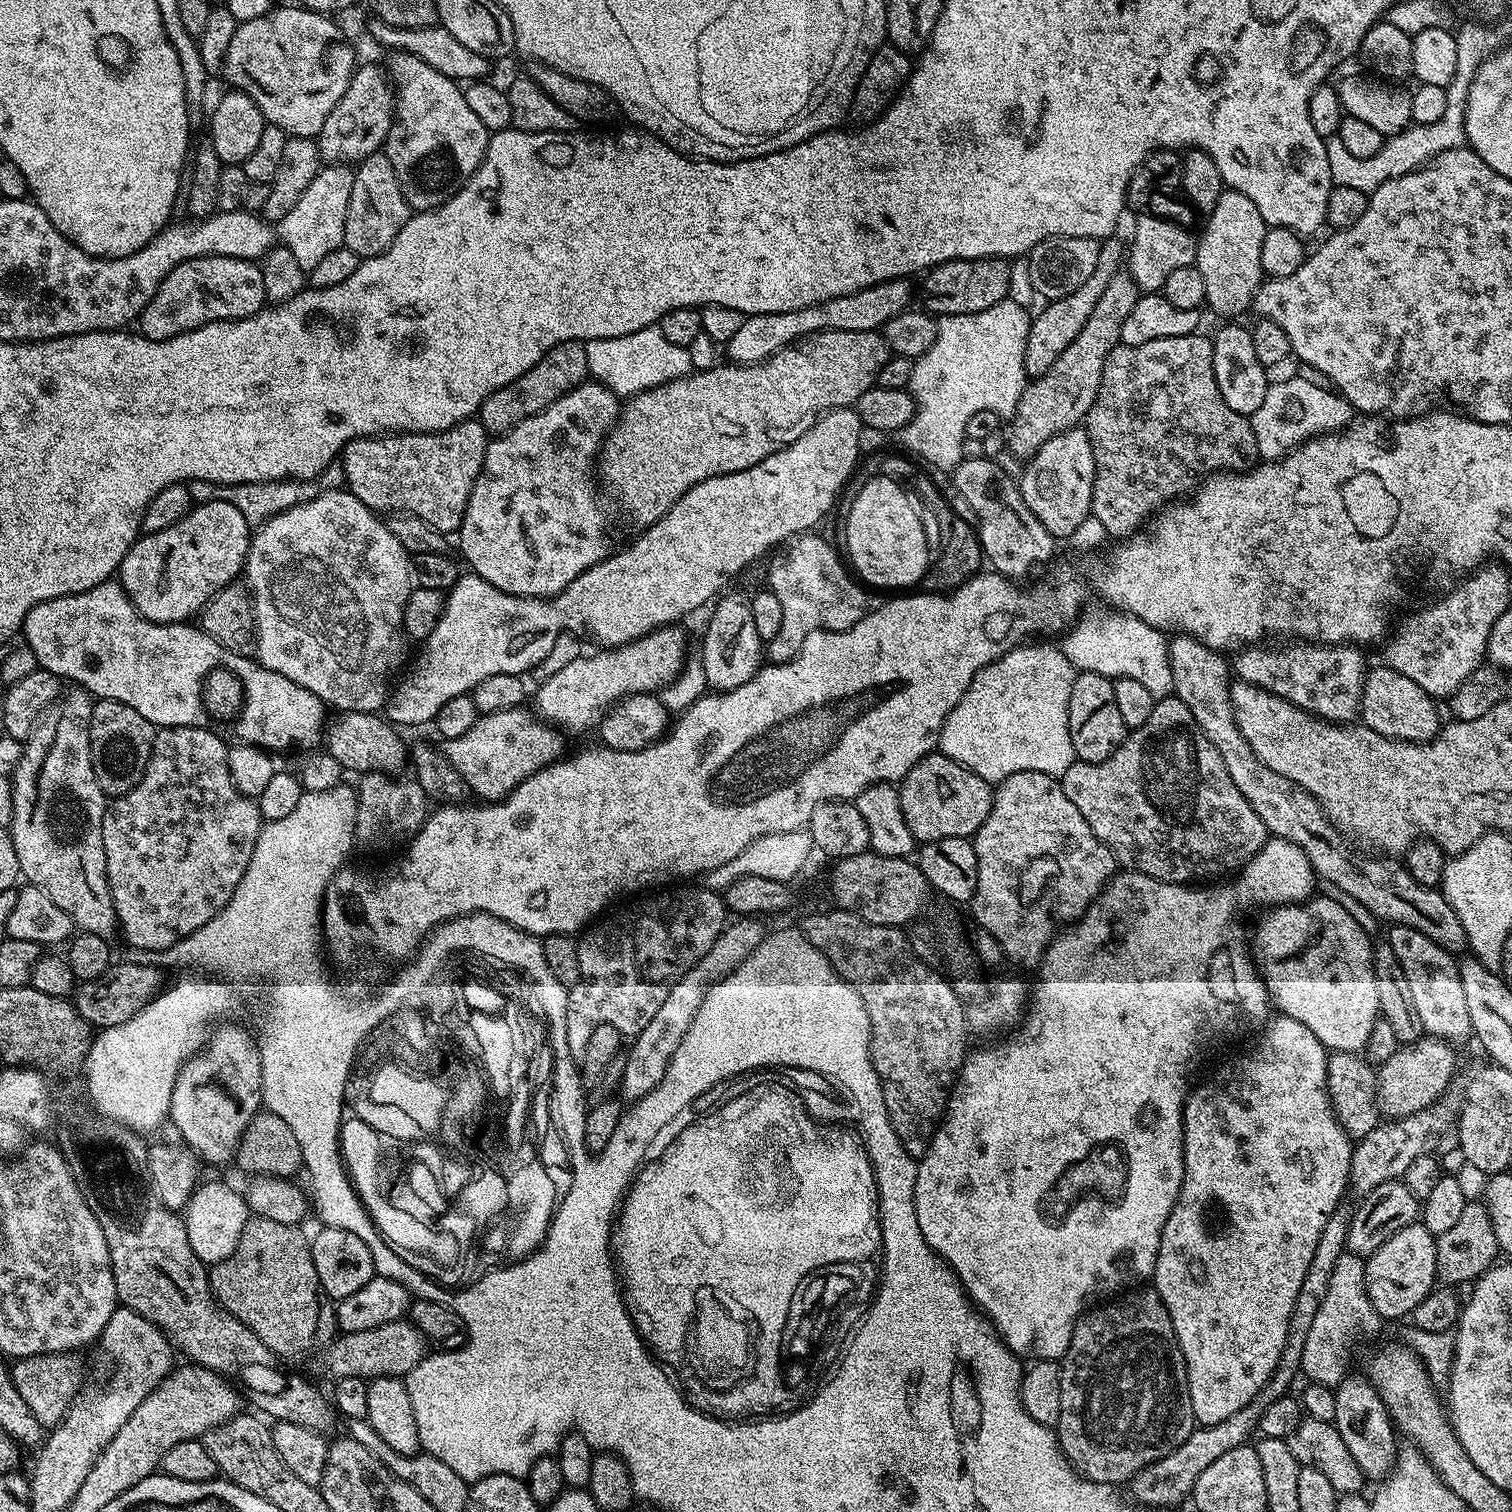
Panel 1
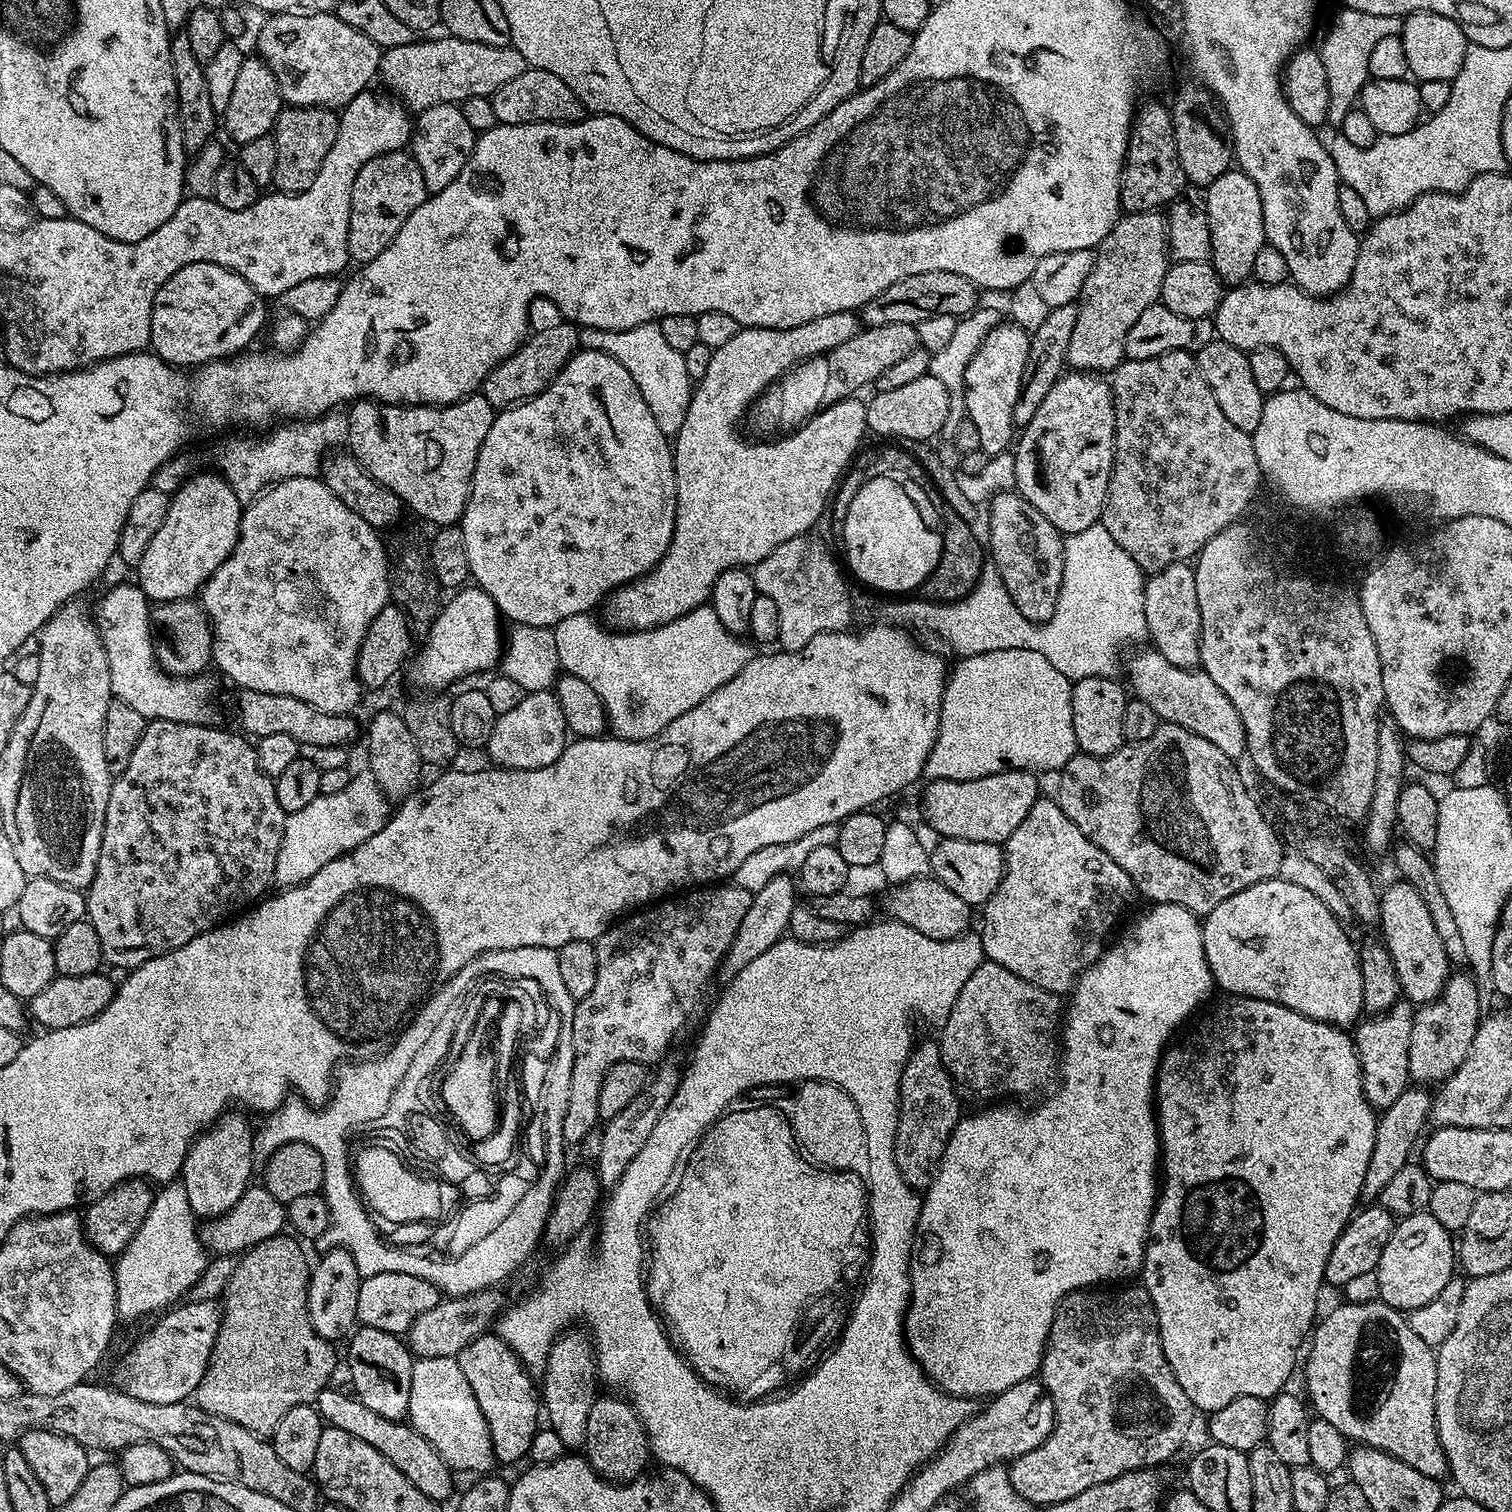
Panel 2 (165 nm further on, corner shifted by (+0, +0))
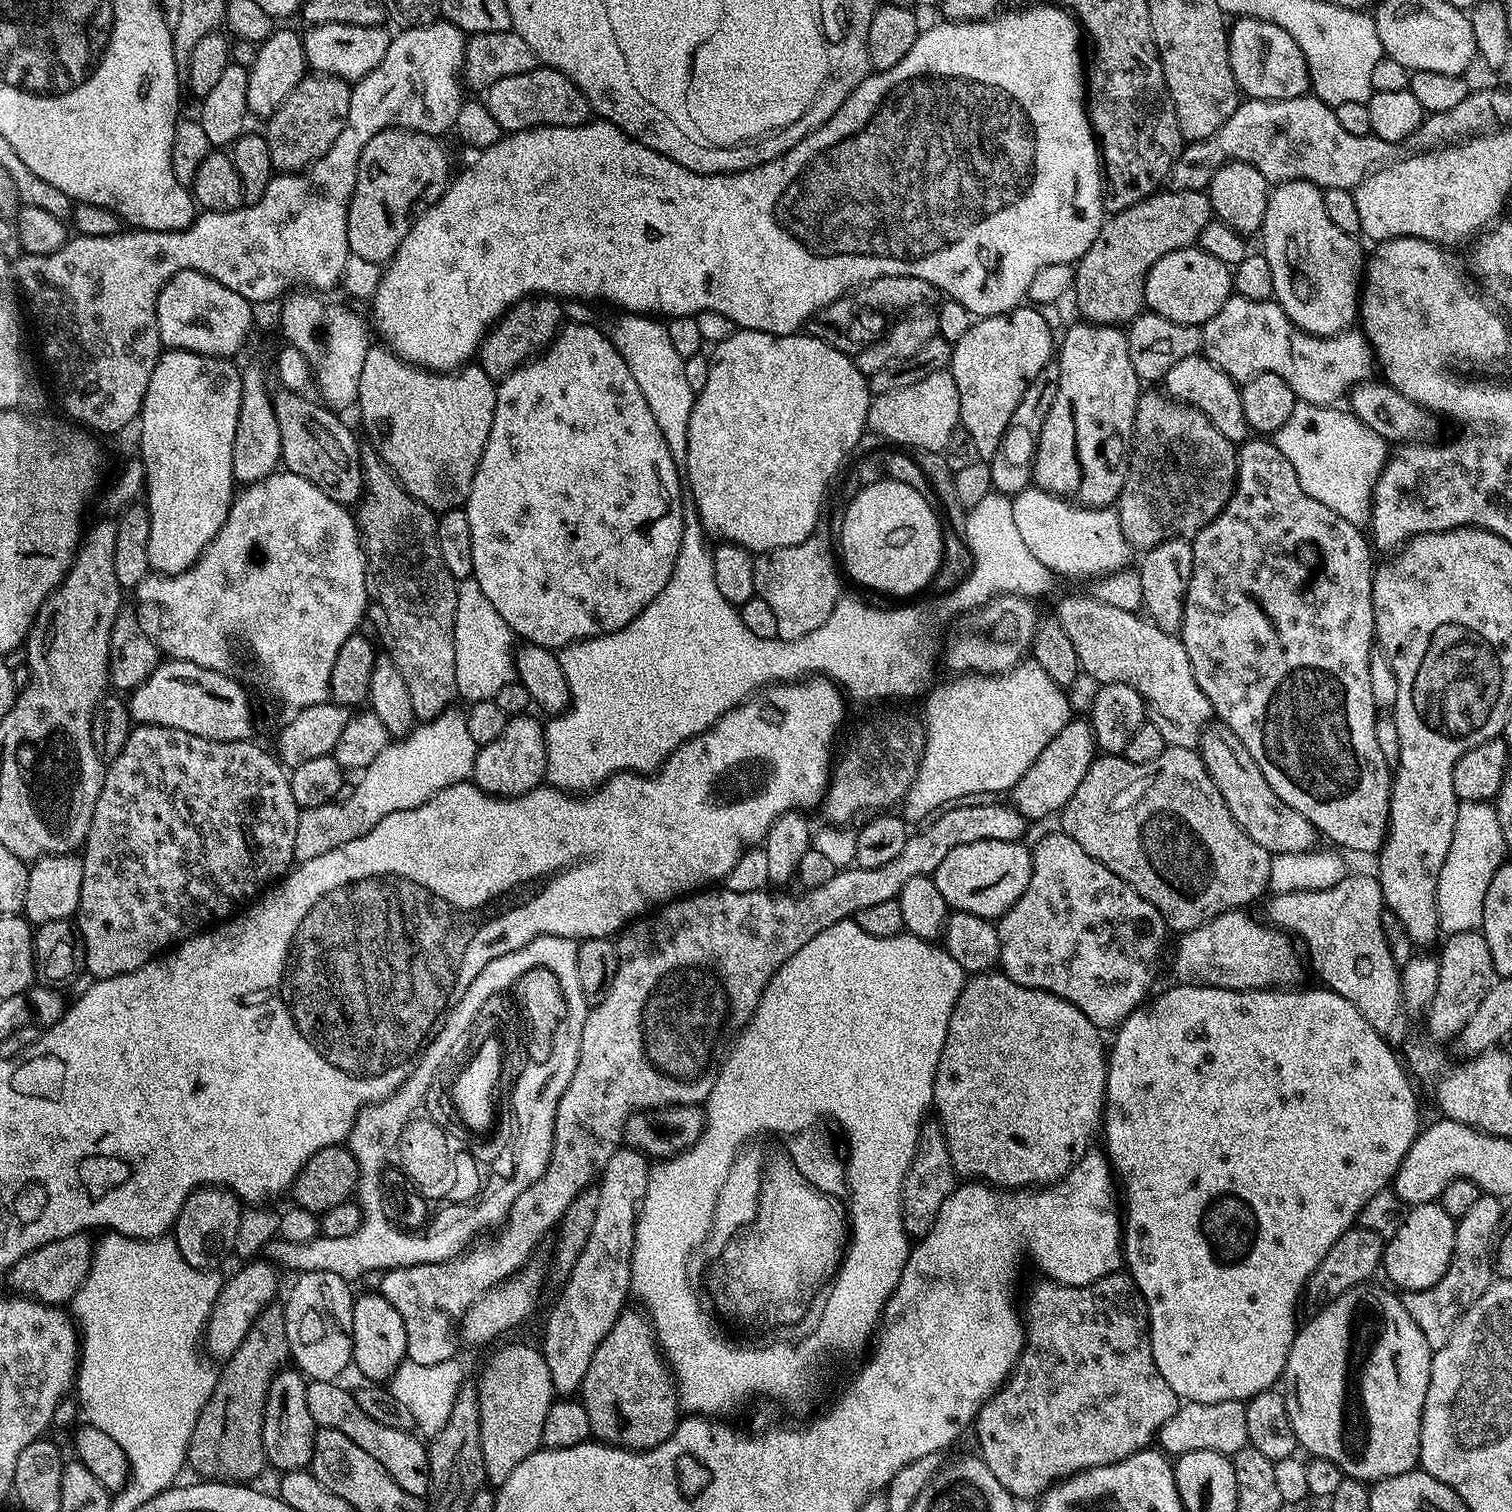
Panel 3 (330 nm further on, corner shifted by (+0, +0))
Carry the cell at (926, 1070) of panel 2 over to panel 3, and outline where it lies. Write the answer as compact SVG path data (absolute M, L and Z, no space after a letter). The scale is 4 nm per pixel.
M935 1118L925 1119L920 1127L918 1146L914 1150L914 1158L900 1184L900 1213L904 1233L910 1238L919 1238L931 1230L938 1214L942 1210L942 1202L950 1198L953 1188L957 1187L958 1177L950 1162L950 1150L946 1146L944 1131L940 1121Z

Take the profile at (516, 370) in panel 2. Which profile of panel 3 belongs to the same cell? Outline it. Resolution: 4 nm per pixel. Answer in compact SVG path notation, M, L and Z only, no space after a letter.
M525 298L512 305L480 344L478 363L491 380L502 381L515 368L533 359L556 338L565 323L564 309L556 298Z

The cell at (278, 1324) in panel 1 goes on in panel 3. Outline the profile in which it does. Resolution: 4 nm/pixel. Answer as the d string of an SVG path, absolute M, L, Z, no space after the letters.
M269 1306L261 1312L254 1326L242 1338L242 1346L234 1350L229 1360L223 1361L219 1369L217 1385L210 1394L209 1401L198 1416L197 1425L194 1426L192 1441L188 1444L187 1463L197 1472L197 1477L208 1482L252 1482L263 1468L266 1468L264 1455L264 1411L266 1410L266 1398L270 1390L270 1382L277 1372L289 1363L288 1339L286 1338L286 1326L284 1325L284 1313L279 1307Z

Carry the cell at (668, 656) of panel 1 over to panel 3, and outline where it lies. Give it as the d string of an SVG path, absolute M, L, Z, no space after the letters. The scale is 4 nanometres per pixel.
M532 714L511 717L506 722L506 730L494 738L494 742L479 749L476 761L472 764L471 779L483 792L490 796L521 796L531 788L541 787L546 780L546 742L544 741L544 724L536 721Z

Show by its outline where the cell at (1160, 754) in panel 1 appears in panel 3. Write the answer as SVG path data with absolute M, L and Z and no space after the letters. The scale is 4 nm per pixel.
M1168 746L1157 760L1149 764L1141 764L1139 767L1128 763L1120 754L1097 755L1096 759L1092 761L1090 770L1086 770L1086 778L1082 778L1078 790L1074 790L1074 798L1070 798L1070 802L1066 802L1063 812L1059 813L1059 820L1059 827L1066 835L1074 838L1074 842L1078 842L1078 846L1082 846L1082 850L1086 850L1086 854L1090 854L1090 858L1102 862L1102 866L1106 866L1111 872L1118 874L1118 878L1122 878L1138 894L1142 894L1142 898L1146 898L1146 902L1150 902L1150 906L1154 906L1154 910L1158 910L1164 915L1167 927L1171 931L1173 928L1176 934L1201 928L1207 920L1213 920L1224 912L1243 909L1248 906L1244 904L1254 903L1260 895L1263 897L1269 891L1268 879L1270 878L1273 853L1258 846L1258 842L1250 839L1242 830L1242 826L1238 826L1238 822L1234 822L1222 794L1218 794L1218 786L1214 786L1196 748Z

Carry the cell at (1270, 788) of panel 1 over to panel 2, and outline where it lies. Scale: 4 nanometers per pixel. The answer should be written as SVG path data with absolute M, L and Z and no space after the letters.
M1188 562L1171 564L1166 570L1151 573L1144 582L1144 609L1146 630L1151 647L1166 662L1179 668L1195 669L1200 662L1200 627L1202 614L1198 614L1198 590L1194 586L1196 573Z

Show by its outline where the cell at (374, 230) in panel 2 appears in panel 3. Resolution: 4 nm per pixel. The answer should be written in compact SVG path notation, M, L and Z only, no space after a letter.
M387 128L366 142L366 150L362 150L362 158L358 162L352 199L348 202L348 250L351 255L366 262L387 265L398 246L402 246L402 238L410 234L416 217L442 198L450 183L450 172L448 176L448 156L440 143L437 137L407 132L405 128Z

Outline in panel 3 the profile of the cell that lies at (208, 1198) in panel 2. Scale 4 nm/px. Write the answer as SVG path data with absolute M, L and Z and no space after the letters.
M205 1186L192 1192L174 1225L174 1239L182 1258L196 1268L215 1269L219 1260L233 1251L241 1213L241 1201L223 1186Z

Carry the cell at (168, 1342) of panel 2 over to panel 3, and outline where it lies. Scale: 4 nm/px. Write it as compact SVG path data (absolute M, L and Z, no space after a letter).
M256 1258L245 1263L243 1265L245 1268L241 1272L234 1273L232 1277L229 1275L225 1279L221 1293L214 1302L212 1316L208 1320L203 1336L203 1343L213 1361L229 1360L234 1350L242 1346L242 1338L246 1338L250 1326L254 1326L261 1312L275 1301L272 1299L275 1298L276 1291L280 1288L280 1276L276 1273L274 1265L267 1264L262 1259Z

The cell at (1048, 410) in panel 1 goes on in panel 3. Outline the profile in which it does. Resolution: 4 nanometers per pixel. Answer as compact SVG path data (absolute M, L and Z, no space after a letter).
M1157 190L1151 196L1147 196L1145 200L1139 200L1134 206L1130 206L1121 212L1111 213L1105 219L1104 225L1098 230L1098 238L1094 238L1094 242L1090 246L1090 250L1086 250L1086 254L1081 260L1076 261L1074 267L1076 270L1076 282L1074 285L1074 297L1076 296L1076 304L1080 307L1080 312L1085 321L1089 324L1114 324L1117 326L1127 325L1136 319L1141 312L1145 311L1144 303L1144 279L1150 270L1150 266L1154 266L1154 262L1158 262L1158 258L1162 258L1166 254L1170 254L1179 248L1193 247L1200 239L1200 231L1204 229L1214 218L1212 203L1208 200L1207 191L1202 192L1174 192L1171 190Z

